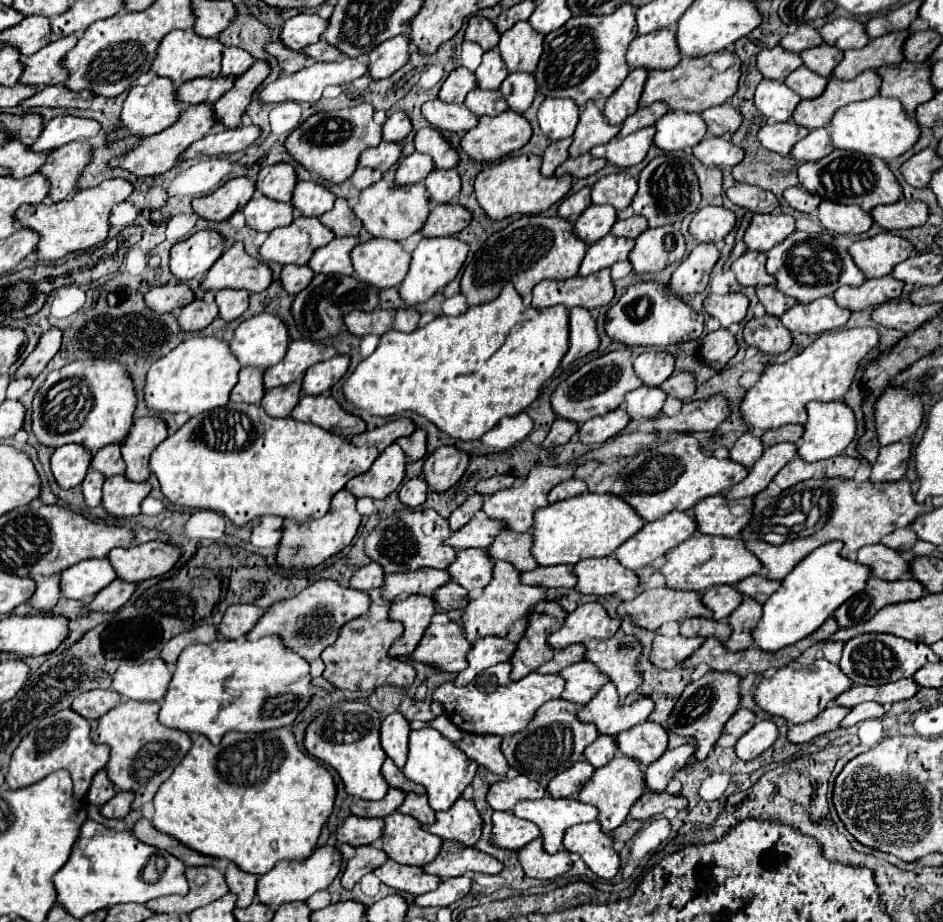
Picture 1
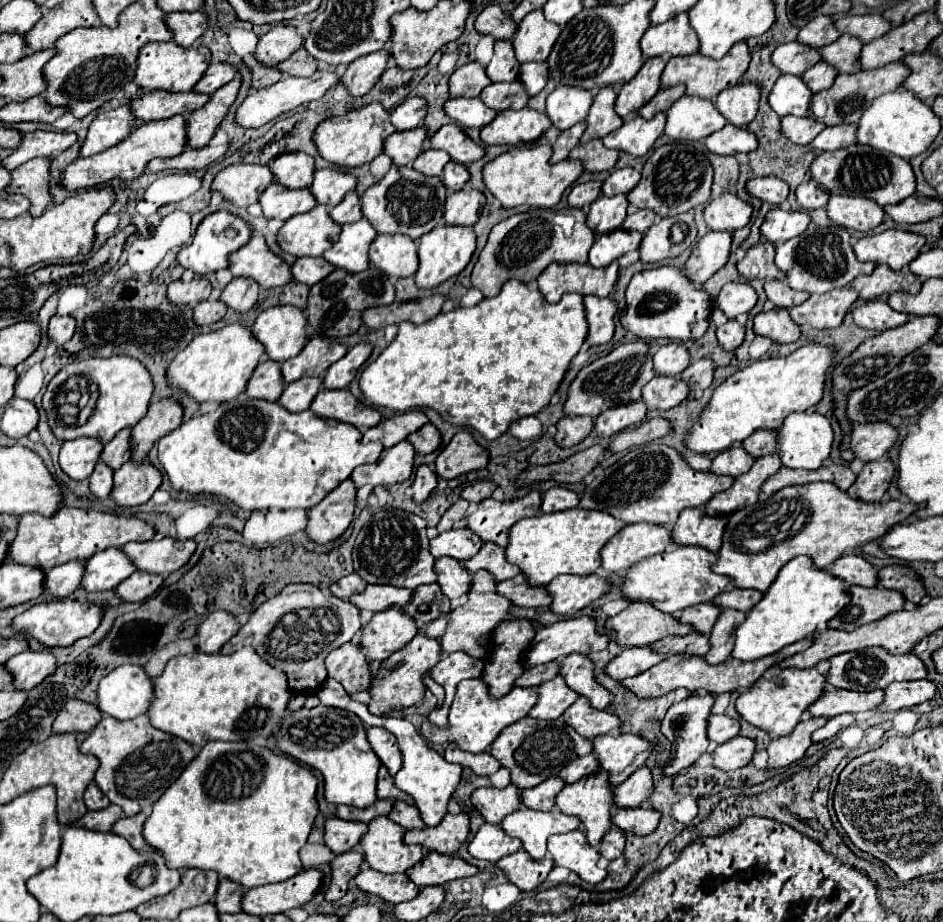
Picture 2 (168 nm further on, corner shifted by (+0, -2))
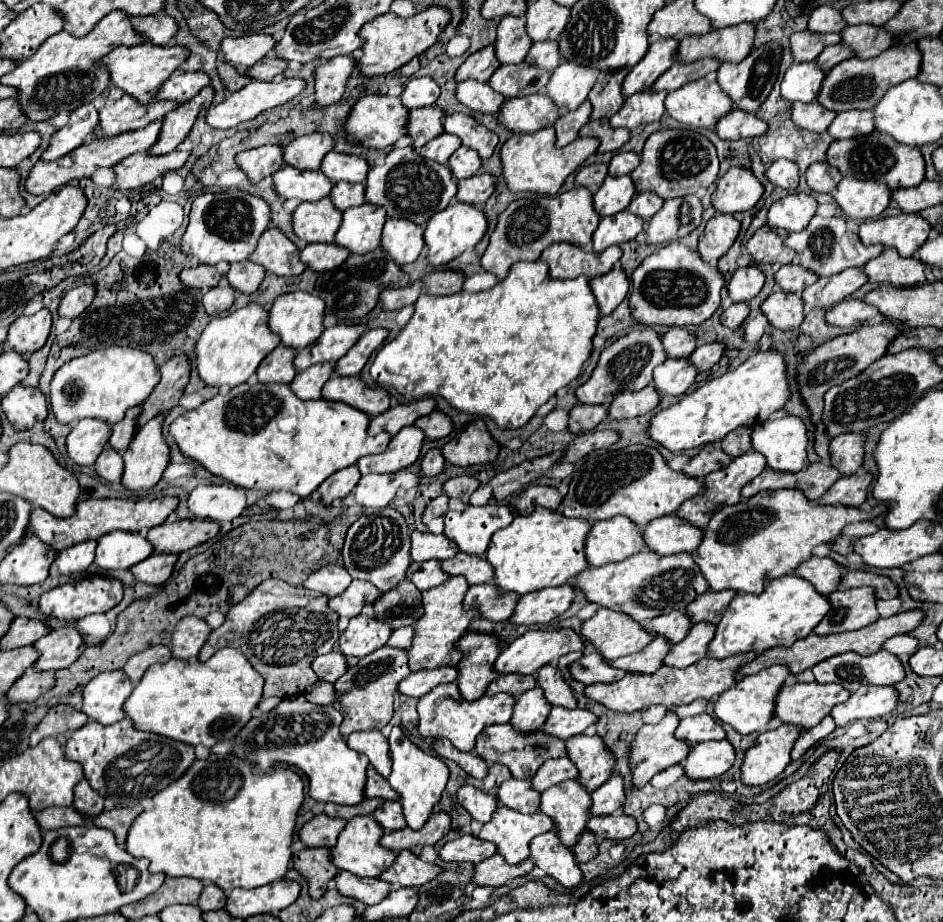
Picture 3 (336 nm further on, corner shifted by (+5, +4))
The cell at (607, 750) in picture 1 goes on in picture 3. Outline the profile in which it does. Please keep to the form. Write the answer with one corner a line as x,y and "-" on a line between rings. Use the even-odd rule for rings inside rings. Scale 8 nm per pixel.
561,756
557,760
549,760
545,762
537,774
531,778
533,782
533,788
543,792
559,782
565,782
565,780
571,780
571,778
577,778
577,768
573,766
573,762
569,762
569,756

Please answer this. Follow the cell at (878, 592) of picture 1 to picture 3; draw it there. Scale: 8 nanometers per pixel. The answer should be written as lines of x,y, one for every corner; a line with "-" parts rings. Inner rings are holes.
867,586
853,590
835,590
829,594
831,610
815,626
815,634
835,634
859,630
879,620
877,600

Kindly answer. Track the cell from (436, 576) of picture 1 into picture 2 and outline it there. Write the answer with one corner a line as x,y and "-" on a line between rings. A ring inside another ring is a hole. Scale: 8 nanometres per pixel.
368,586
364,592
350,596
350,602
358,610
370,610
370,612
380,612
386,608
402,608
408,604
412,596
412,590
404,588
390,588
390,586

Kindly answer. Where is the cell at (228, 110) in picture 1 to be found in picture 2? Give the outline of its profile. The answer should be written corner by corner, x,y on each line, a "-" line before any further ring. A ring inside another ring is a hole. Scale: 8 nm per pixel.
234,78
220,90
216,90
210,100
194,110
186,120
186,148
202,148
208,144
208,140
214,136
216,128
220,126
222,118
226,116
228,108
236,100
240,88
240,80

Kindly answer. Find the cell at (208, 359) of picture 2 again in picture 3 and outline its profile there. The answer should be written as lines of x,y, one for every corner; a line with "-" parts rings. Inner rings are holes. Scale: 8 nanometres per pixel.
257,304
239,308
227,316
215,316
195,344
199,378
207,386
237,386
243,384
261,364
261,360
279,344
279,338
267,328
267,310

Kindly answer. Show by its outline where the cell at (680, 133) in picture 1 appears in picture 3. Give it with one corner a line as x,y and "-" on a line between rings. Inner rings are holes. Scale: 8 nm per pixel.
703,78
669,92
665,98
667,114
677,122
695,128
715,126
731,108
731,100
721,92
719,84
707,84

